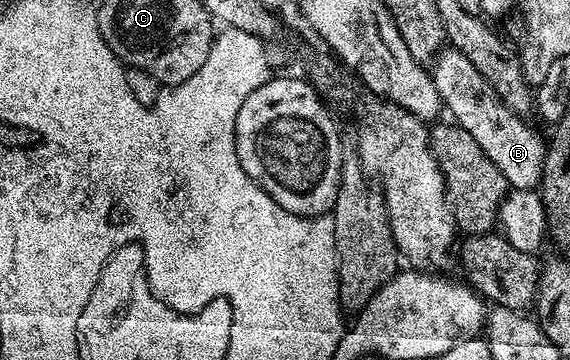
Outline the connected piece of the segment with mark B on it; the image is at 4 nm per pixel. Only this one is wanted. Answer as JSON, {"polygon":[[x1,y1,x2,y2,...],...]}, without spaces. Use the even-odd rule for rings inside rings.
{"polygon":[[452,48,442,49,441,53,431,63,433,83,441,97,441,105,447,111,448,117,457,125,467,128,475,139,475,144,483,148,483,152,503,172,510,187,515,190,536,191,541,185,543,164,545,163,546,139,540,138,526,119,520,114,511,112,499,100,497,93,475,72,475,64,463,56,463,52]]}

